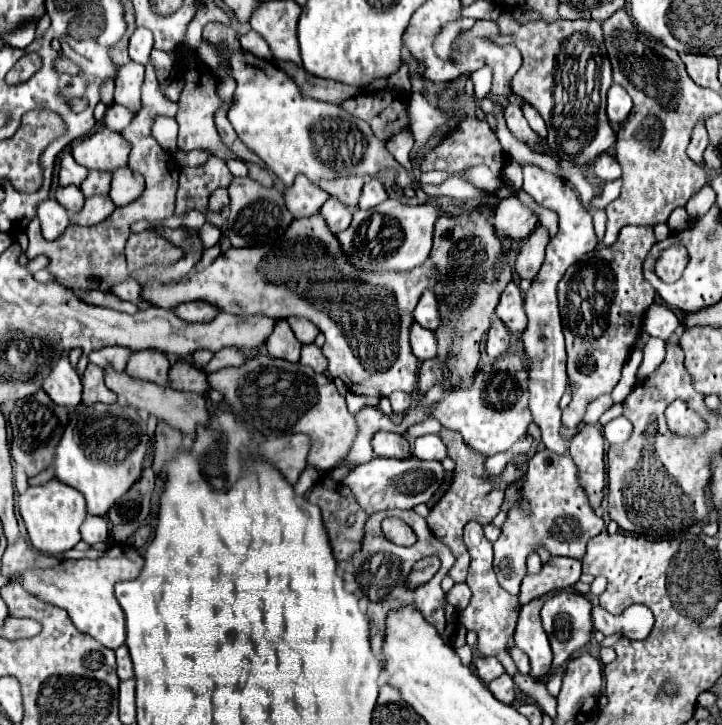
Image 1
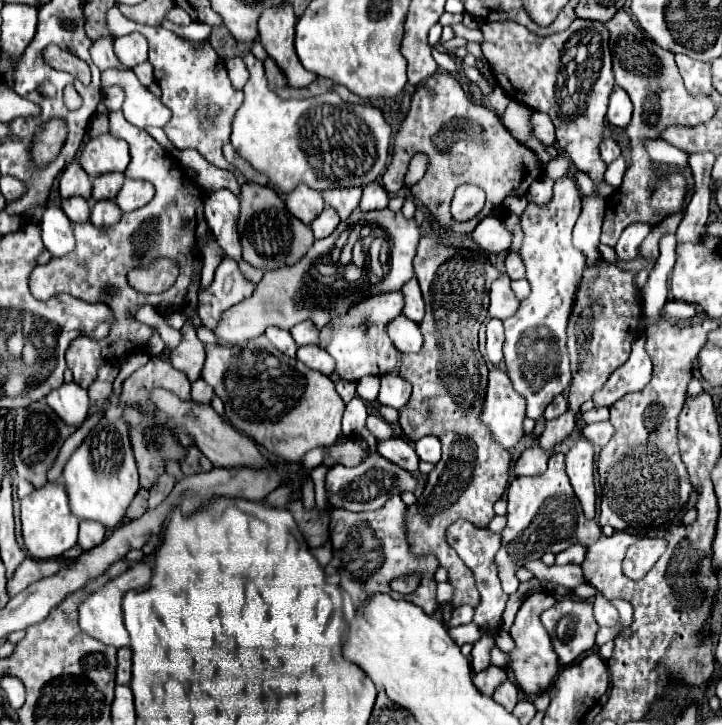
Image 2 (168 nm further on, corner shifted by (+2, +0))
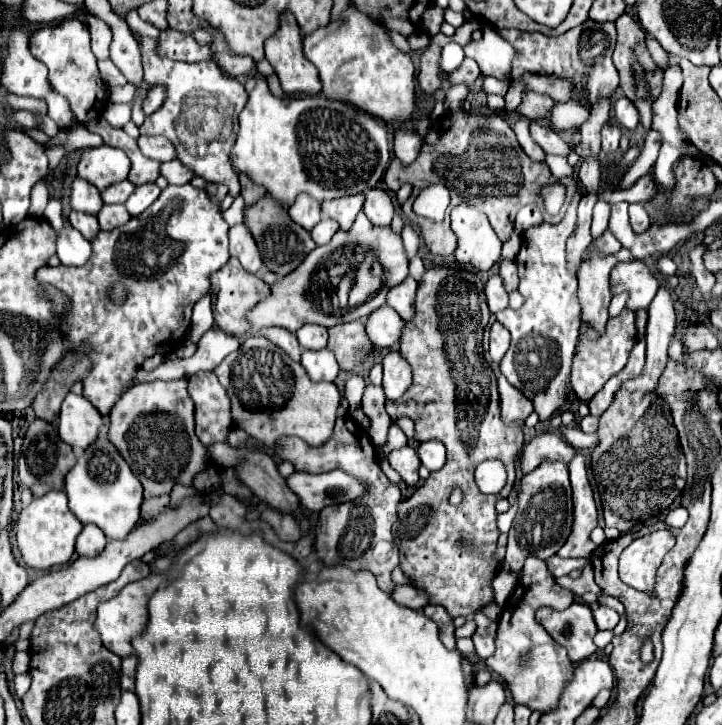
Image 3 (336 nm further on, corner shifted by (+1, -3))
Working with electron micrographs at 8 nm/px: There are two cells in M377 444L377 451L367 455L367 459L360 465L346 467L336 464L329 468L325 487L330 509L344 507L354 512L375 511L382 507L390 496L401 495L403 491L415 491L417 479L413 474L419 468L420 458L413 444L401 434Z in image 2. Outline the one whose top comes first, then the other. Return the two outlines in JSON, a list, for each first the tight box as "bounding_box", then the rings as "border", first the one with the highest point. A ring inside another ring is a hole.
[{"bounding_box":[377,434,420,474],"border":[[[401,434],[385,441],[379,441],[377,444],[377,453],[380,453],[382,457],[391,461],[391,463],[398,465],[398,468],[412,474],[419,468],[420,458],[416,454],[413,444]]]},{"bounding_box":[326,451,417,512],"border":[[[374,451],[356,467],[336,464],[326,473],[326,495],[330,509],[344,507],[354,512],[375,511],[383,506],[390,496],[401,495],[403,491],[414,492],[417,479],[409,471],[398,468],[380,453]]]}]

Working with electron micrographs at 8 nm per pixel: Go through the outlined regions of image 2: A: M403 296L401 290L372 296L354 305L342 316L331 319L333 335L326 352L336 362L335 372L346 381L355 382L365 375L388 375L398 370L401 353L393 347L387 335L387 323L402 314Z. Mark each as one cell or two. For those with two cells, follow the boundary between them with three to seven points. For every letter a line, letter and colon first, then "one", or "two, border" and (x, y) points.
A: one

